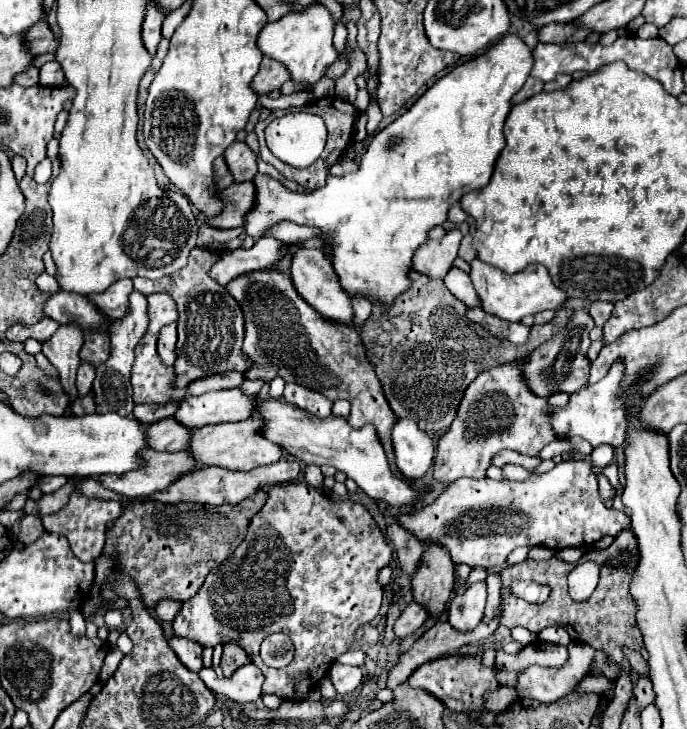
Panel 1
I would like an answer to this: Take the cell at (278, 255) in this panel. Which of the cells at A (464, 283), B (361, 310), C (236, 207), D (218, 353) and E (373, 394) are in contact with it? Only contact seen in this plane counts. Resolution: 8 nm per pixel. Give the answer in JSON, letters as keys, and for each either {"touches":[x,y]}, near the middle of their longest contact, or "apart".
{"A":"apart","B":"apart","C":"apart","D":{"touches":[211,277]},"E":{"touches":[258,269]}}

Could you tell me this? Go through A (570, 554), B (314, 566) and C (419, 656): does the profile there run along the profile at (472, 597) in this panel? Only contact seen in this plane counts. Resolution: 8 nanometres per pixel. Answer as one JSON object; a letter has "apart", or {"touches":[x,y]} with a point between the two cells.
{"A":"apart","B":"apart","C":{"touches":[459,630]}}

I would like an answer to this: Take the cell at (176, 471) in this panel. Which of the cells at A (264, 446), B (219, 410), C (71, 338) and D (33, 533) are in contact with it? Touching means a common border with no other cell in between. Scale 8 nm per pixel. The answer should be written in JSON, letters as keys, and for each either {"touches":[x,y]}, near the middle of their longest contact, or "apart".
{"A":{"touches":[192,458]},"B":"apart","C":"apart","D":"apart"}

